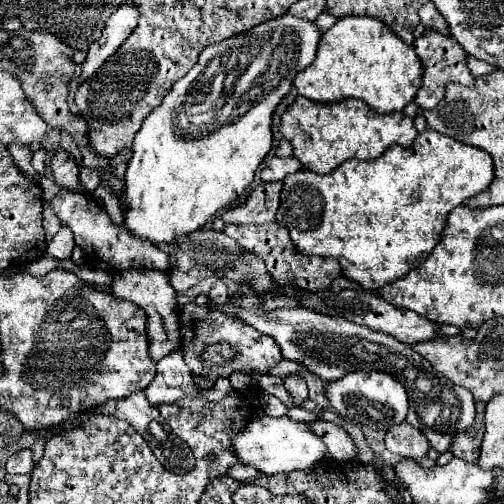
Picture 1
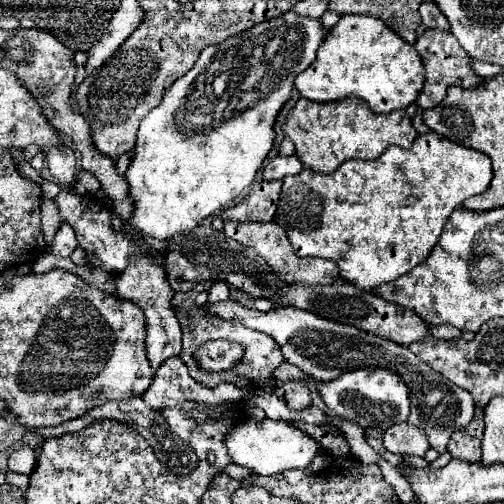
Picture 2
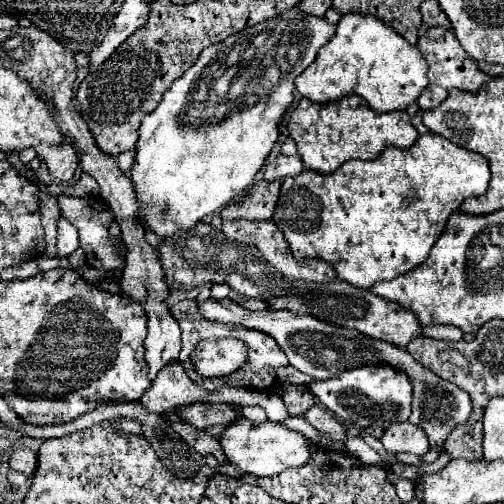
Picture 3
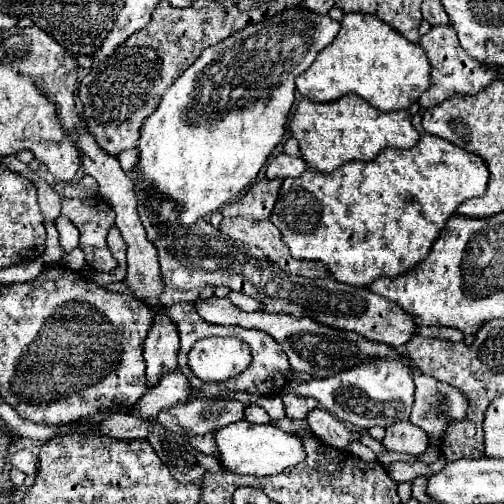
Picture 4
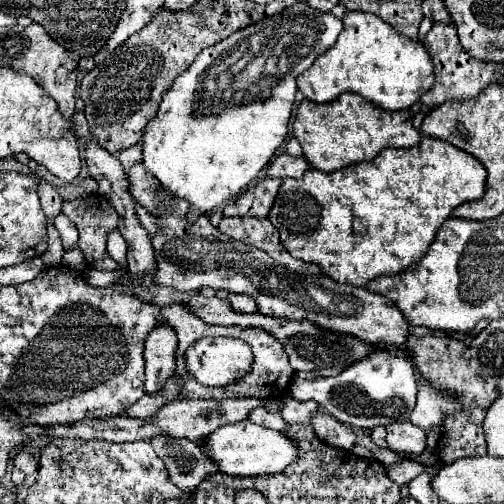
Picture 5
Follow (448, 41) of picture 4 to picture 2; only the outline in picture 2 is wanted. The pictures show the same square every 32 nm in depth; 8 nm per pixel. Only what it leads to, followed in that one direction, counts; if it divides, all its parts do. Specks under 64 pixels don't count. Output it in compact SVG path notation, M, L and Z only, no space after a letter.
M428 28L418 42L414 44L416 50L420 52L424 64L426 64L426 84L416 100L416 104L424 110L438 106L446 98L446 90L450 86L460 86L460 88L476 88L478 84L484 82L482 76L478 76L470 64L470 56L460 48L458 40L452 36L452 32L444 32L440 28Z

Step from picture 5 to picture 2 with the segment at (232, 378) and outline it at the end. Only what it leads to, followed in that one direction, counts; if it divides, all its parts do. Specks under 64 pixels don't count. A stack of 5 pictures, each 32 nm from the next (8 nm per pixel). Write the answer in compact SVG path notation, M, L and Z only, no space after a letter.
M210 340L196 350L196 362L204 372L224 372L242 360L242 350L244 348L232 340Z

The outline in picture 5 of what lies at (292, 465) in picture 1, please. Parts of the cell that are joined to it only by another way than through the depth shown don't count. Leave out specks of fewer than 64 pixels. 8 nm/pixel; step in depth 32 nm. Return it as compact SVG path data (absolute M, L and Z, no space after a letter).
M250 420L220 426L206 438L204 454L218 466L220 474L228 476L264 476L284 470L296 460L296 444L288 440L282 432L268 430L264 426L252 424Z

